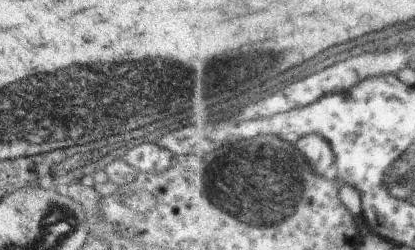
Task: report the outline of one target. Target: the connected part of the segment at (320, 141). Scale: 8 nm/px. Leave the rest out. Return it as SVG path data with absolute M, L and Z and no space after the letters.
M312 134L303 137L297 146L307 153L312 167L323 177L335 173L336 154L333 145L324 136Z

